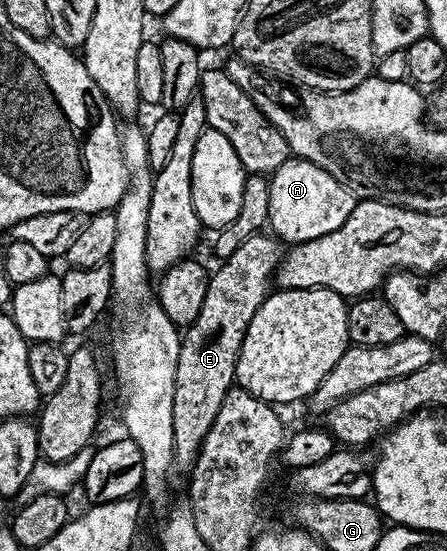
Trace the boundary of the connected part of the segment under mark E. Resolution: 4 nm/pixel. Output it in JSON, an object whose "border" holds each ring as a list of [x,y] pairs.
{"border":[[[272,233],[252,234],[221,267],[209,275],[207,296],[203,296],[203,308],[193,323],[184,327],[179,364],[175,368],[175,396],[171,404],[171,432],[173,433],[173,464],[179,471],[193,469],[199,456],[199,448],[223,408],[223,400],[234,389],[237,377],[237,361],[243,344],[243,336],[259,308],[271,293],[277,265],[283,257],[283,246]]]}

